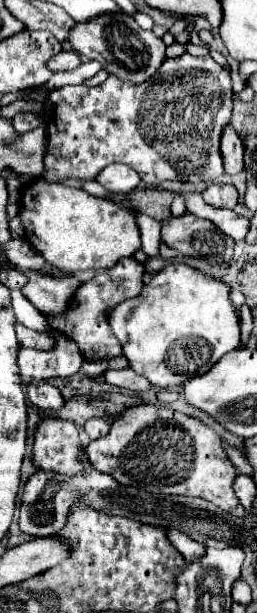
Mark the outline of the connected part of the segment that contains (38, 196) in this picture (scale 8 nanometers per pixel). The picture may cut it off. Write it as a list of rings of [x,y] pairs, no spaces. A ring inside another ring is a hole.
[[[44,178],[26,184],[18,212],[26,240],[56,270],[104,270],[140,248],[140,232],[134,214],[104,198],[94,198],[80,188],[54,184]]]

